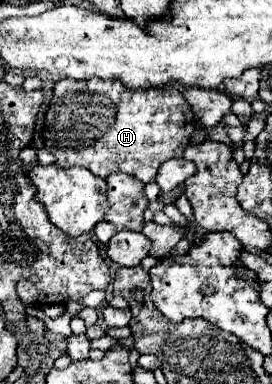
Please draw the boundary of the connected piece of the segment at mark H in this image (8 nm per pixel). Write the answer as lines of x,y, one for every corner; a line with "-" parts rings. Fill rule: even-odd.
73,79
57,81
43,121
45,149
55,155
57,167
63,169
85,167
101,179
107,179
111,173
121,171
133,175
141,183
153,181
157,169
167,159
183,157
183,151
189,145
193,131
195,131
195,115
181,91
177,89
133,91
123,87
123,83
119,81
101,81
101,79
89,79
89,83
75,83

